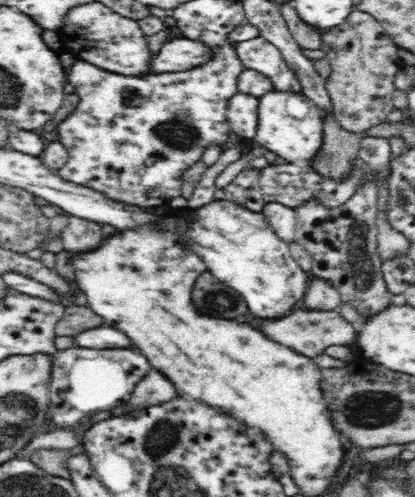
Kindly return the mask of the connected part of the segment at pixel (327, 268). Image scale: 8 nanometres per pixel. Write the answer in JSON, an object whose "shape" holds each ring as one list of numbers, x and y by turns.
{"shape":[[367,180,343,205,335,209,322,207,315,199,307,199,303,205,294,208,295,241,311,256,311,275,327,280,339,292,342,303,348,303,360,311,365,317,362,321,399,300,389,293,383,279,381,256,377,250,377,196,378,186]]}

